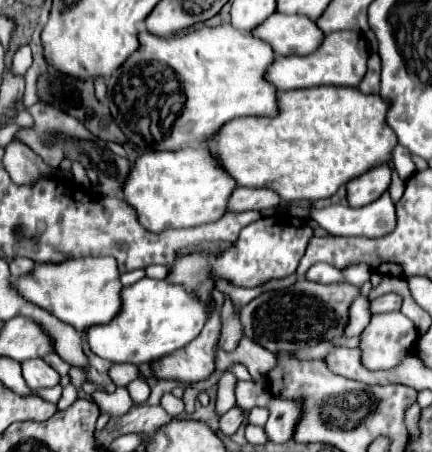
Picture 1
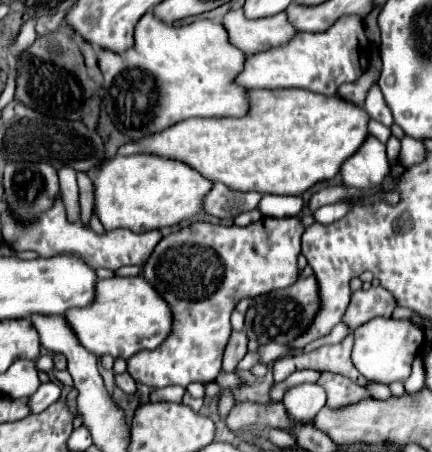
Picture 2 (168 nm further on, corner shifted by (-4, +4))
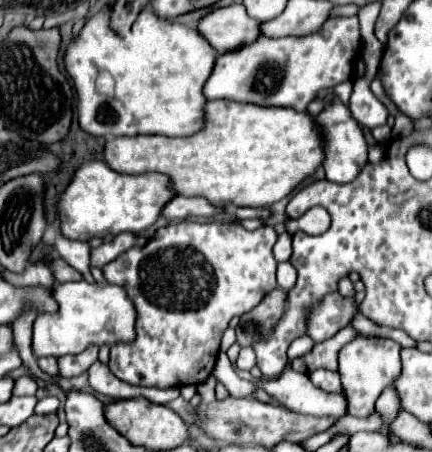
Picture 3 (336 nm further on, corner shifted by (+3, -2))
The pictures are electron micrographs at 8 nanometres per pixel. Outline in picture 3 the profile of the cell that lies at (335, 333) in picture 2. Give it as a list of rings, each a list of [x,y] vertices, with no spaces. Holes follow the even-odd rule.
[[[303,336],[303,338],[293,340],[291,346],[289,346],[289,352],[287,352],[289,362],[293,362],[295,358],[299,358],[301,354],[307,354],[309,350],[313,350],[313,346],[315,346],[315,342],[313,342],[309,336]]]

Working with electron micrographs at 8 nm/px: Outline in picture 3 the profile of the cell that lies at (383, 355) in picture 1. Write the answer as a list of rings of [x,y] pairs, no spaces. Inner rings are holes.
[[[357,334],[357,338],[353,338],[349,344],[345,344],[339,352],[339,374],[341,374],[341,382],[345,388],[345,398],[349,402],[349,410],[347,414],[351,416],[367,416],[373,412],[375,408],[375,400],[379,398],[379,394],[393,386],[393,382],[399,378],[401,374],[401,346],[393,340],[387,338],[373,338],[373,336],[365,336],[365,334]]]

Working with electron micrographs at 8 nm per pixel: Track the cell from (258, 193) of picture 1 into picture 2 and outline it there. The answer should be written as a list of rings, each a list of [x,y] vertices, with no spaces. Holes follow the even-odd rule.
[[[216,182],[204,196],[204,212],[220,220],[232,220],[242,212],[258,208],[260,198],[258,192],[232,192],[228,186]]]

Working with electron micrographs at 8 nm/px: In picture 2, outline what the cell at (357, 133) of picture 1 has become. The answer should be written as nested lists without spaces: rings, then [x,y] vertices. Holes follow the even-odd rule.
[[[248,90],[250,108],[242,118],[216,118],[216,120],[184,120],[172,124],[170,128],[144,136],[138,142],[128,142],[120,146],[118,154],[154,154],[160,158],[182,160],[196,172],[200,172],[206,180],[222,182],[232,190],[250,192],[256,190],[260,194],[282,194],[282,196],[298,196],[316,182],[330,180],[344,158],[352,156],[362,140],[368,136],[366,124],[370,116],[364,108],[354,106],[338,96],[320,96],[308,90]]]

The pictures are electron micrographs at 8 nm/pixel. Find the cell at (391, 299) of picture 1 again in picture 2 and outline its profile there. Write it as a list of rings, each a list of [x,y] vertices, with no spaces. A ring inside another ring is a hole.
[[[368,288],[368,290],[356,290],[352,292],[352,300],[342,316],[342,324],[346,324],[350,330],[358,328],[360,324],[372,320],[372,318],[390,318],[396,308],[396,302],[392,300],[392,294],[384,288]]]

